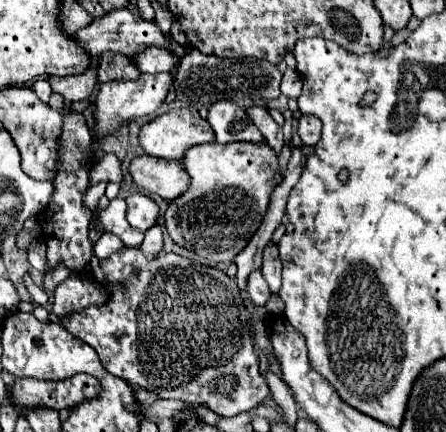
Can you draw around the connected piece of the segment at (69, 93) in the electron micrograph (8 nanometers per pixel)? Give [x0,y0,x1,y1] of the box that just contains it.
[50,56,101,103]

